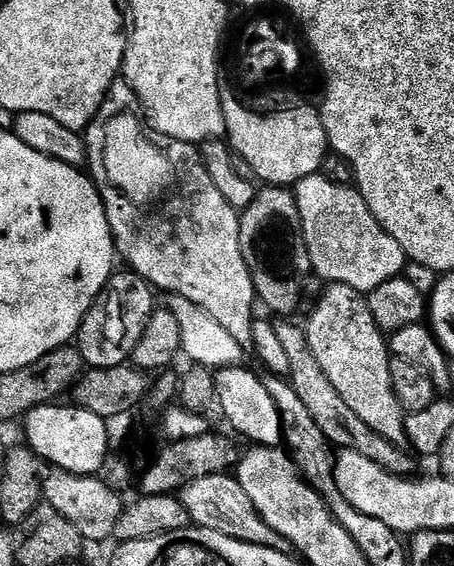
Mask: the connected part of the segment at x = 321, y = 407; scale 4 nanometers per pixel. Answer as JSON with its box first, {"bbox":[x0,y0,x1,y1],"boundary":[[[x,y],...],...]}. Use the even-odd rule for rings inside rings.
{"bbox":[274,320,414,478],"boundary":[[[278,320],[274,322],[276,337],[280,340],[280,345],[285,349],[288,359],[288,381],[296,394],[300,396],[301,403],[308,408],[309,415],[316,420],[317,427],[324,432],[330,445],[338,450],[351,450],[360,452],[360,456],[365,456],[367,460],[372,460],[372,464],[380,464],[388,472],[392,472],[401,478],[413,475],[414,458],[413,453],[408,454],[407,449],[392,444],[380,436],[380,432],[372,432],[348,404],[344,404],[344,399],[340,397],[340,392],[332,388],[332,383],[328,381],[328,376],[324,376],[324,368],[316,360],[316,355],[312,353],[312,348],[308,348],[308,336],[301,325],[298,326],[294,320]]]}

